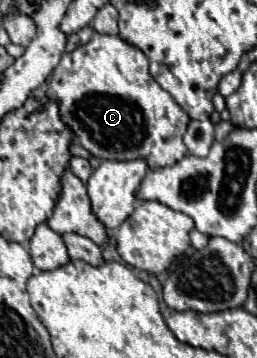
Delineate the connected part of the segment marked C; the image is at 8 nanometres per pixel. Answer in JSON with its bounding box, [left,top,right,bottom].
[46,34,190,170]

